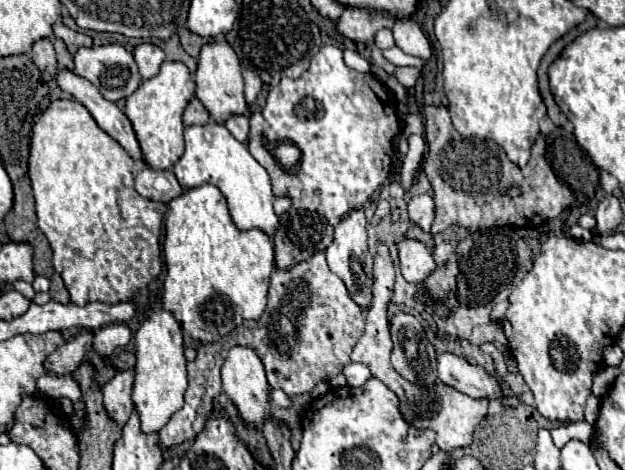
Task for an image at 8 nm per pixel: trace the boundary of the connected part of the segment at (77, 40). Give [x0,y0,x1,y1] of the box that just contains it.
[53,21,93,53]

